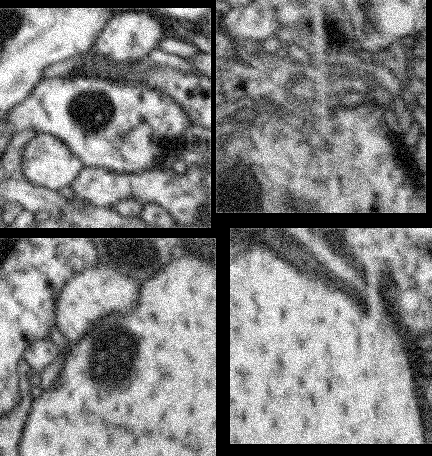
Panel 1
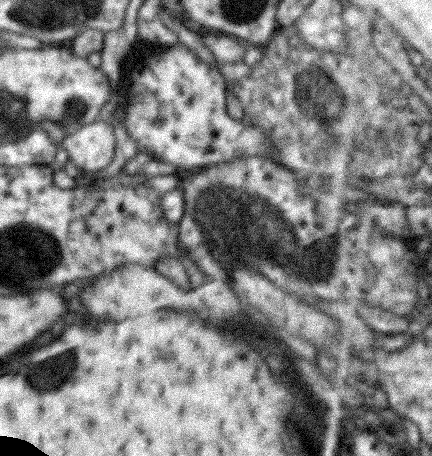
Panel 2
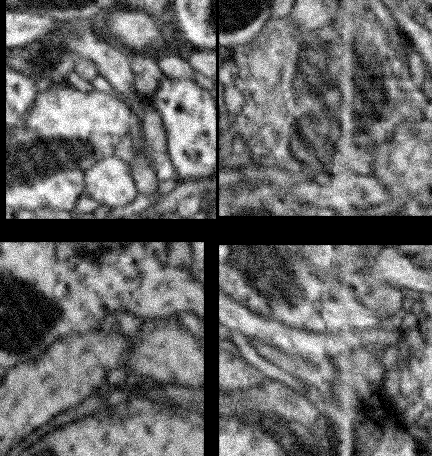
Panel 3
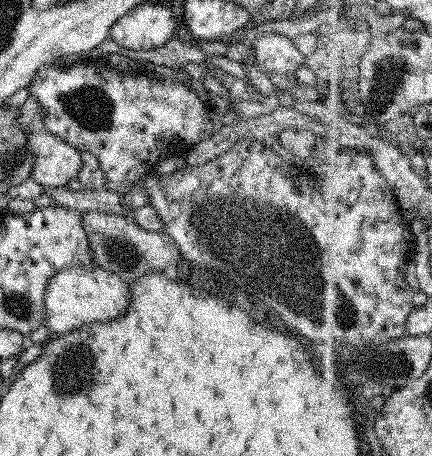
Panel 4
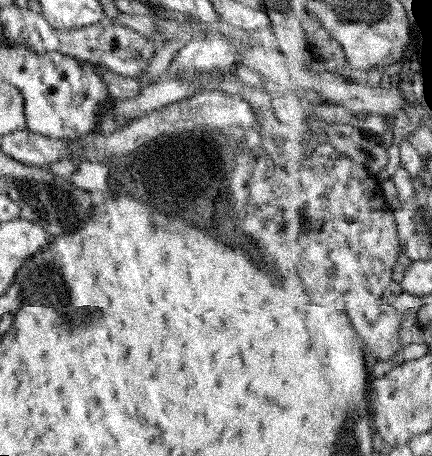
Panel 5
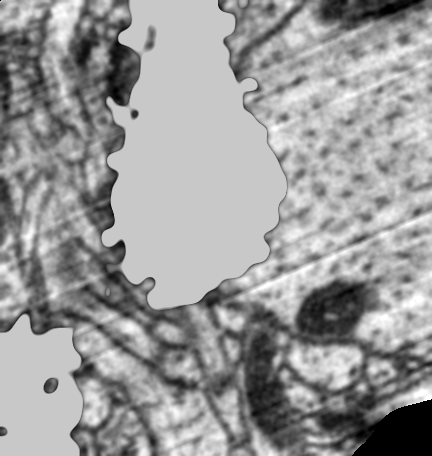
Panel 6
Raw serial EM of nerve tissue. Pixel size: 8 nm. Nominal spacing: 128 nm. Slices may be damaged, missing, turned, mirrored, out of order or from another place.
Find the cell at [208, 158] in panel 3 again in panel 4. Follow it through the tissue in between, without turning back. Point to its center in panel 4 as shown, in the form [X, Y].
[130, 120]

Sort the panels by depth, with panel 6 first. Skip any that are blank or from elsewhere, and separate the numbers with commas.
6, 5, 1, 4, 2, 3

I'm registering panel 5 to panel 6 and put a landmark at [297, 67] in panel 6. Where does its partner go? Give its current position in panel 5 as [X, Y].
[317, 329]

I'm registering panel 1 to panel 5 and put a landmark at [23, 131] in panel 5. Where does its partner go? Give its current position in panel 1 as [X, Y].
[74, 173]

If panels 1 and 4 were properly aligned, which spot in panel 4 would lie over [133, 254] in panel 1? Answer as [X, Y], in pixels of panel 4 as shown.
[109, 249]

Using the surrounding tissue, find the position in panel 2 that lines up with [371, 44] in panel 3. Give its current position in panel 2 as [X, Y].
[378, 94]

